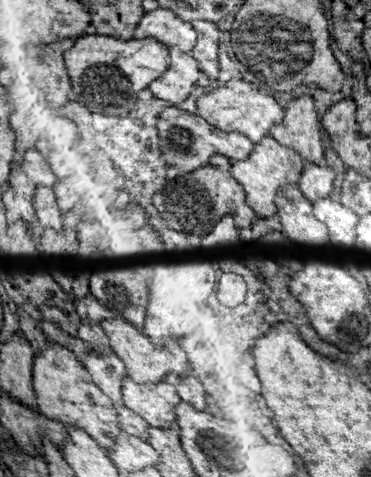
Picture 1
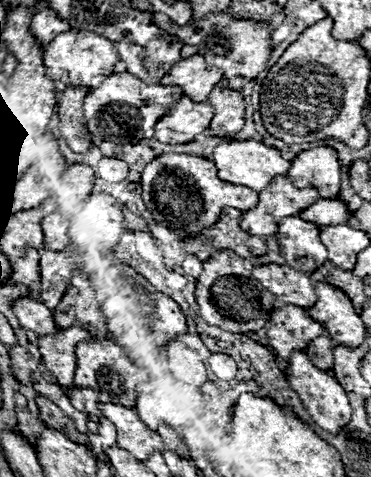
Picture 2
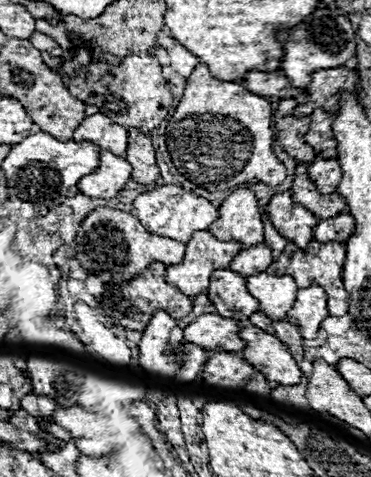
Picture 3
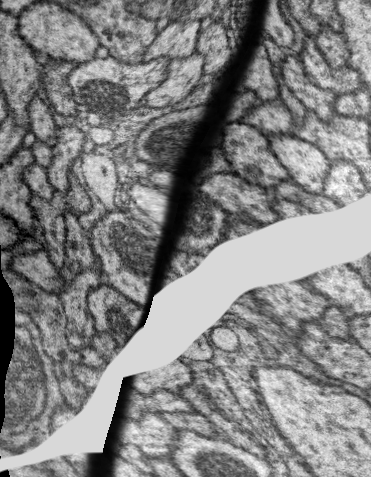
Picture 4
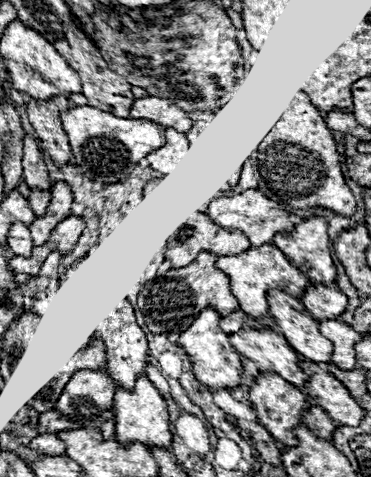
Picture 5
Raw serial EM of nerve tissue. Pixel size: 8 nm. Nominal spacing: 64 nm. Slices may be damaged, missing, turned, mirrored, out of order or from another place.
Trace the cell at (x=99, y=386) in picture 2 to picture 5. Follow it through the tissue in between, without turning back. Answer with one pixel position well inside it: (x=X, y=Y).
(x=88, y=394)

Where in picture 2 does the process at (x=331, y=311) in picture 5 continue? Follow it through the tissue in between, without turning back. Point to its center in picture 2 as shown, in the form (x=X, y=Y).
(x=325, y=213)

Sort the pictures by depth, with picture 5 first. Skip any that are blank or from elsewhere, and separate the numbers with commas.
5, 1, 3, 4, 2

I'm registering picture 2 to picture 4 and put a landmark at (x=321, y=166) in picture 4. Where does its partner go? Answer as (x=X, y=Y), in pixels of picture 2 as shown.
(x=358, y=249)

